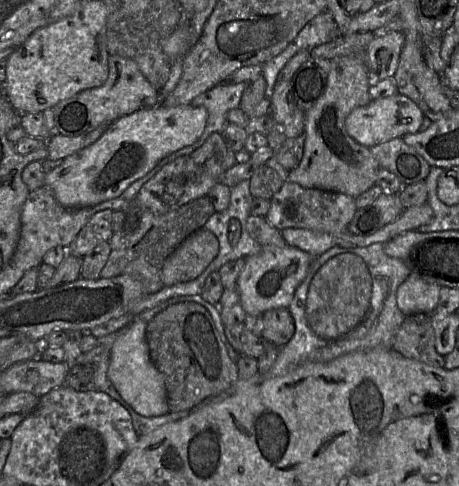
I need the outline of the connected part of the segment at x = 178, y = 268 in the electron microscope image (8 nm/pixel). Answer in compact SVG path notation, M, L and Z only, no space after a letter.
M204 227L190 234L164 261L164 286L189 282L199 277L219 252L217 237Z

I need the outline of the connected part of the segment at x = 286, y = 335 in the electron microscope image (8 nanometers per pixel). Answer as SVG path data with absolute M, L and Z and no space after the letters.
M275 308L263 313L261 337L264 340L279 348L290 341L294 332L294 319L288 308Z

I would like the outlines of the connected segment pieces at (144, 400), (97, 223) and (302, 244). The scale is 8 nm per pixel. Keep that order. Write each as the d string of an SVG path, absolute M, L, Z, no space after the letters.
M135 318L127 324L126 332L119 336L111 348L107 376L121 397L141 416L162 416L169 412L163 374L153 364L146 339L148 322Z
M113 211L95 213L69 245L68 253L83 258L102 241L109 241L113 235Z
M286 228L281 230L281 235L286 244L299 248L312 257L320 256L337 245L332 235L308 229Z

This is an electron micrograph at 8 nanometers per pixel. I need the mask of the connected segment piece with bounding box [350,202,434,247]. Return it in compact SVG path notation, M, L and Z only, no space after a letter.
M425 202L420 206L405 209L393 222L369 236L350 235L352 247L366 247L375 243L385 244L399 234L416 230L422 225L432 222L434 212L431 206Z

